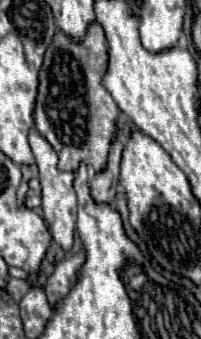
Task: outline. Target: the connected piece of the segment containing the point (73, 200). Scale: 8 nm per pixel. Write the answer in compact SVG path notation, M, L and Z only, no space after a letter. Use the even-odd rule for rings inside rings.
M31 127L29 129L29 145L35 155L35 163L39 169L39 181L41 181L41 209L43 209L43 219L49 225L49 231L53 239L69 251L73 245L73 235L75 235L75 217L77 217L77 197L73 191L73 173L65 173L57 169L57 153L53 147L49 147L47 139L41 139L41 133Z

